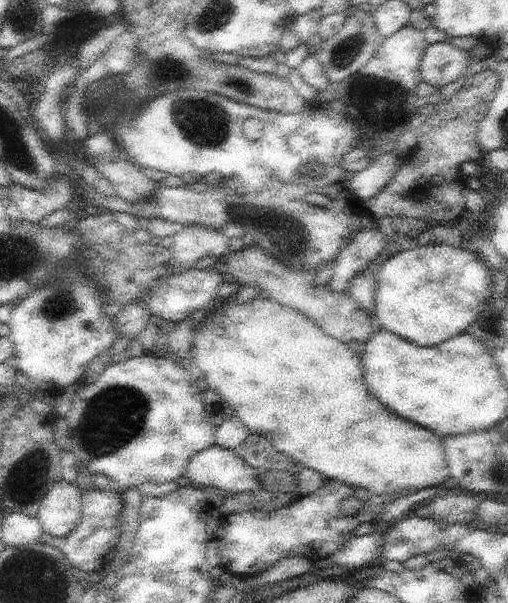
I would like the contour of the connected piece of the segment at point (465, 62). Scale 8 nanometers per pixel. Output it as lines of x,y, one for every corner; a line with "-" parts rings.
449,43
427,45
421,59
421,83
441,89
451,81
469,75
471,65
471,57
465,49

